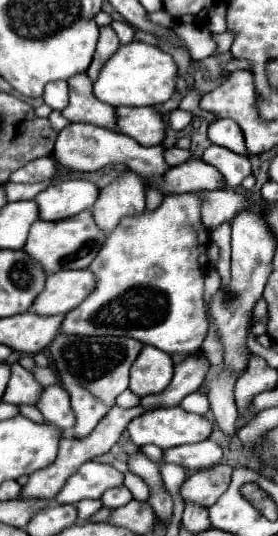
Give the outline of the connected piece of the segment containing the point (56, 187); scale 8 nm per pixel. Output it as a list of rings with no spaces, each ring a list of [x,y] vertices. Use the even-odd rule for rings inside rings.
[[[59,180],[35,196],[41,220],[63,220],[93,208],[99,190],[87,180]]]

